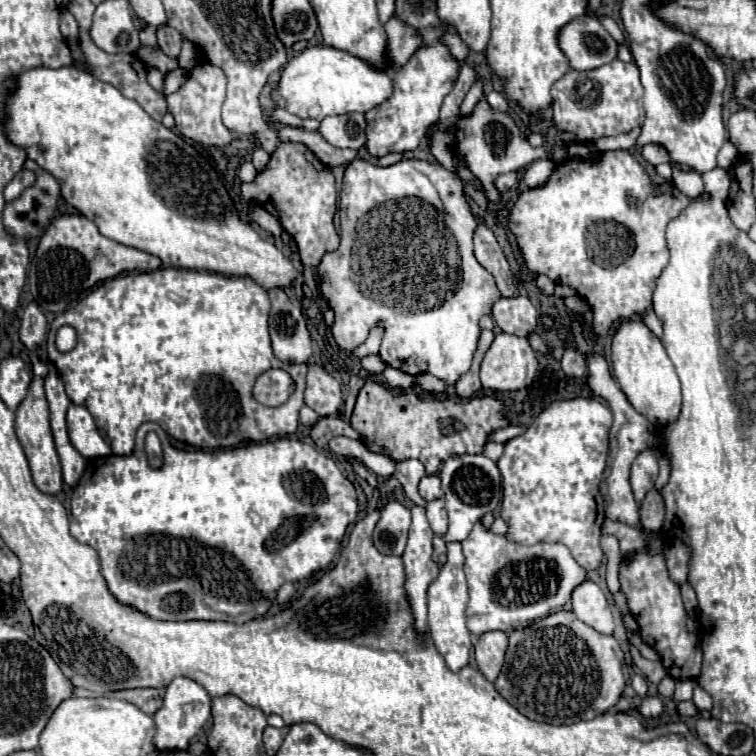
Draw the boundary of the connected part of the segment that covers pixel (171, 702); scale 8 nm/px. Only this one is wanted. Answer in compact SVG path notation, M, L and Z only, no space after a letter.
M177 677L167 685L167 693L163 699L163 707L155 713L155 747L159 751L179 751L179 749L187 749L189 741L197 735L197 731L205 725L205 721L211 717L211 695L205 691L205 687L201 687L199 683L195 683L189 677Z

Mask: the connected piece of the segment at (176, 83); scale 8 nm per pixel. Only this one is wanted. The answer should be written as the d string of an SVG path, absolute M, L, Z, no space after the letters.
M175 69L173 73L167 73L165 75L165 89L163 89L163 93L165 95L175 93L183 85L183 81L185 81L185 71L183 69Z

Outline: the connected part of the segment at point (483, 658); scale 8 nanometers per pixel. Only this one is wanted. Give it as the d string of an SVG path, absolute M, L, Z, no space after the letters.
M503 631L483 633L475 645L475 661L487 681L495 681L501 673L507 651L507 635Z

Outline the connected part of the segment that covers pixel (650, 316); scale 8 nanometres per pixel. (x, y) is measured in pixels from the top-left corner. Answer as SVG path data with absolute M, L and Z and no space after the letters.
M649 309L649 311L645 313L645 315L643 315L643 323L645 323L645 325L647 325L647 327L649 327L649 329L651 329L651 331L653 331L653 333L655 333L657 337L659 337L659 339L663 337L663 329L661 329L661 321L657 319L657 315L655 315L655 313L651 311L651 309Z

